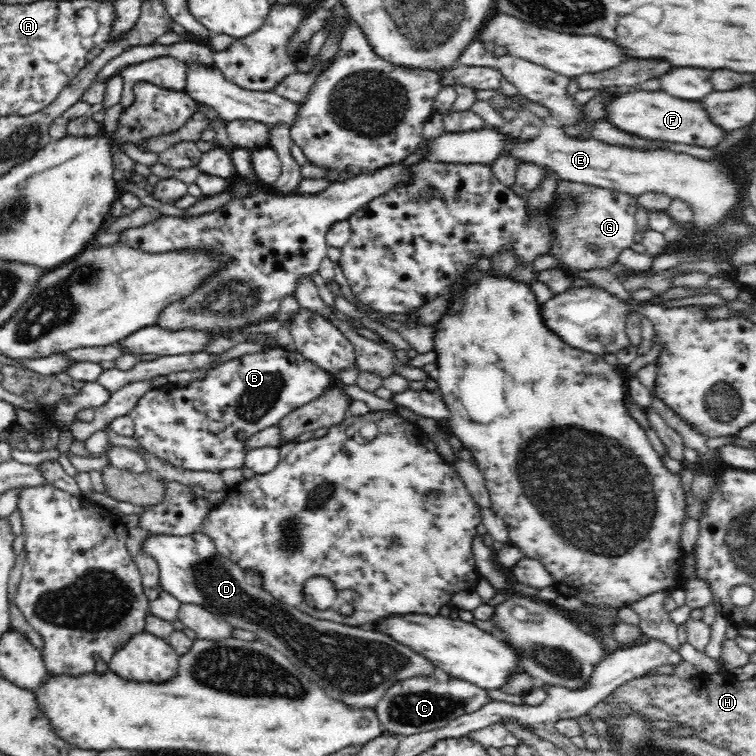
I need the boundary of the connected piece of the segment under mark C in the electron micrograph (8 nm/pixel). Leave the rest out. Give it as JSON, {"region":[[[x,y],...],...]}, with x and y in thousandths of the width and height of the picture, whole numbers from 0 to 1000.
{"region":[[[577,892],[575,894],[545,894],[521,902],[496,934],[500,951],[509,967],[528,974],[545,974],[582,963],[593,963],[598,952],[624,944],[648,929],[643,914],[623,902]]]}

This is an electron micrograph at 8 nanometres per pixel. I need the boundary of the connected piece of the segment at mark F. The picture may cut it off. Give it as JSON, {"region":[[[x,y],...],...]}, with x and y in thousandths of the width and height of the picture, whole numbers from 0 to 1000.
{"region":[[[833,122],[812,128],[804,140],[804,160],[810,165],[844,181],[878,189],[902,189],[931,196],[943,196],[958,187],[960,175],[939,159],[937,148],[926,135],[910,135],[889,130],[881,122]]]}

